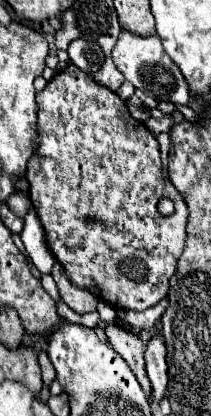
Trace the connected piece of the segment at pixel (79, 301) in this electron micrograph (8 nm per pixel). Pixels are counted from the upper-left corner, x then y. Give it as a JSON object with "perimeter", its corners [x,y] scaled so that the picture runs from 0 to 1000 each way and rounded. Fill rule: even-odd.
{"perimeter":[[[261,625],[261,635],[251,635],[242,663],[251,663],[251,673],[270,678],[289,721],[299,721],[336,745],[355,745],[365,755],[403,755],[403,750],[422,745],[455,745],[455,728],[469,719],[417,697],[346,688],[336,673],[318,668],[299,639],[289,639],[270,625]]]}

